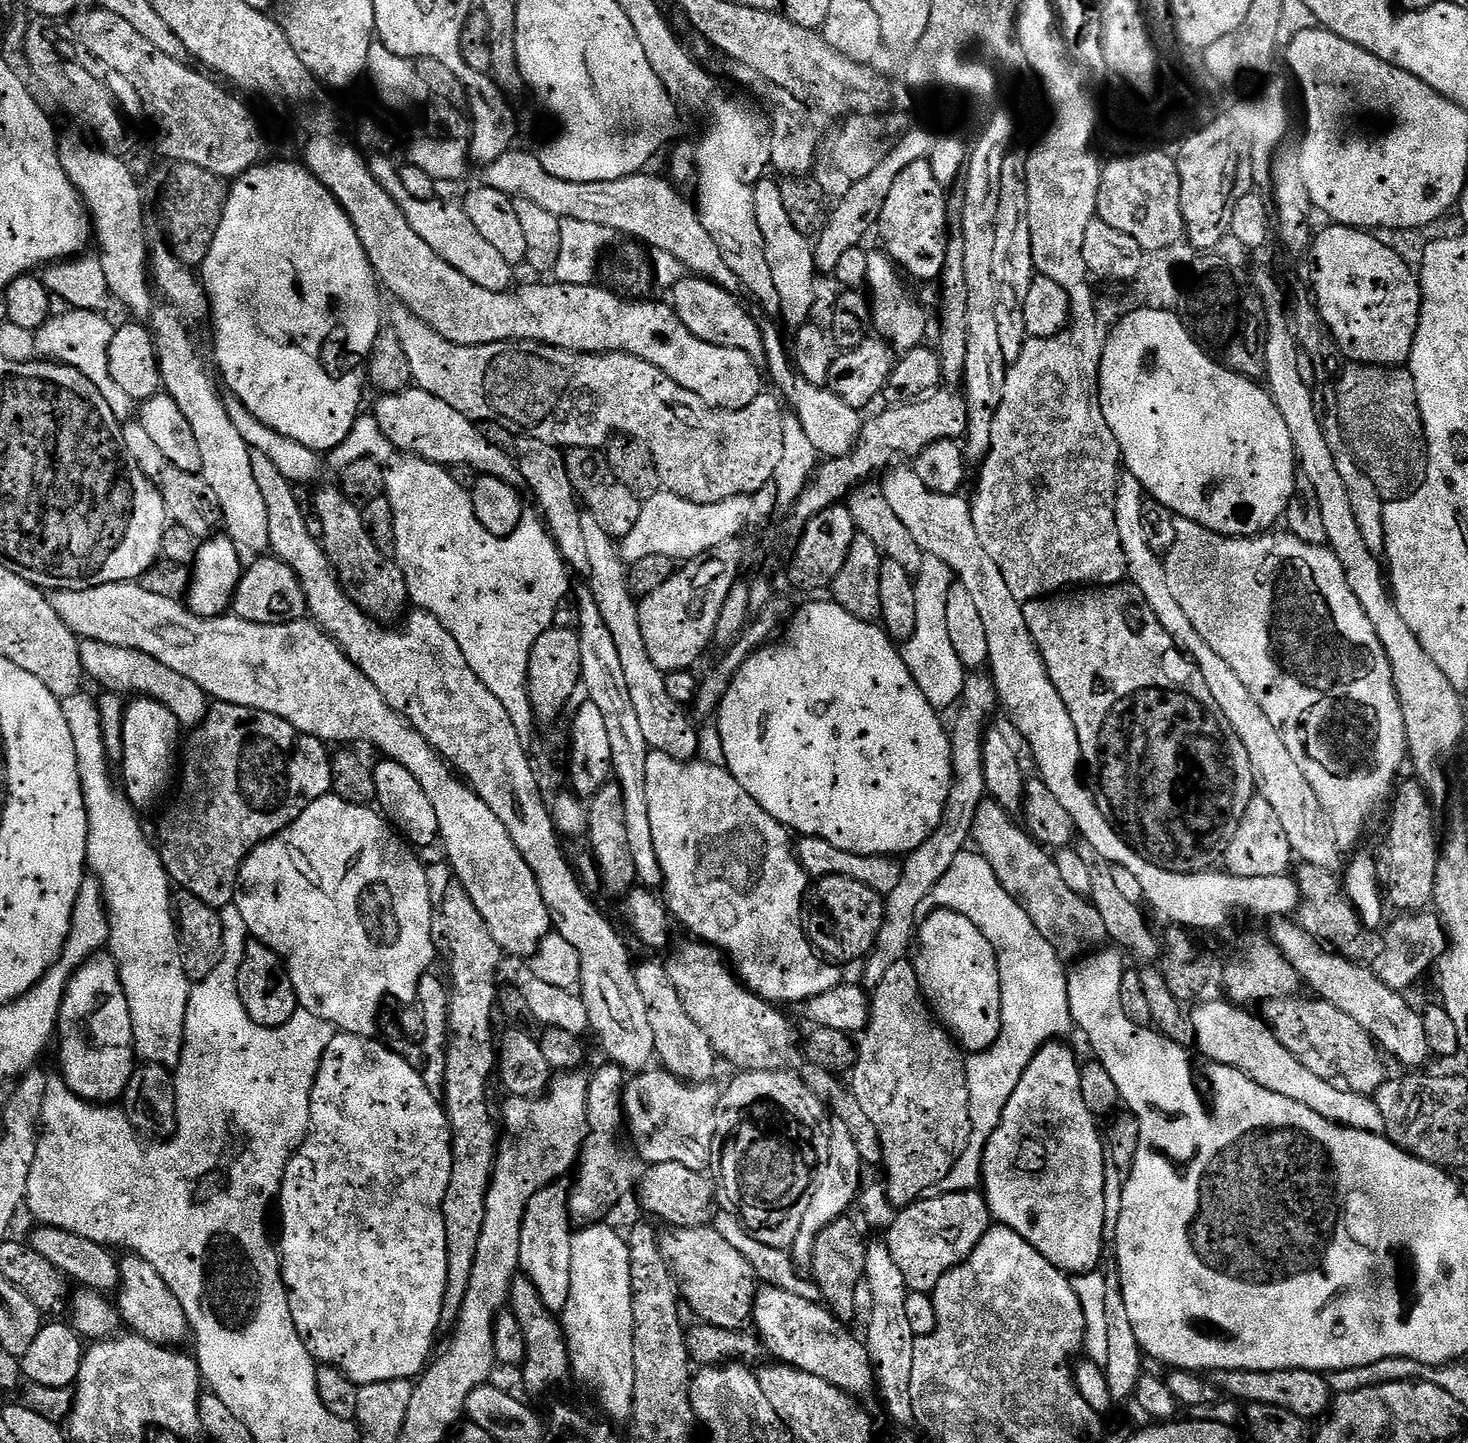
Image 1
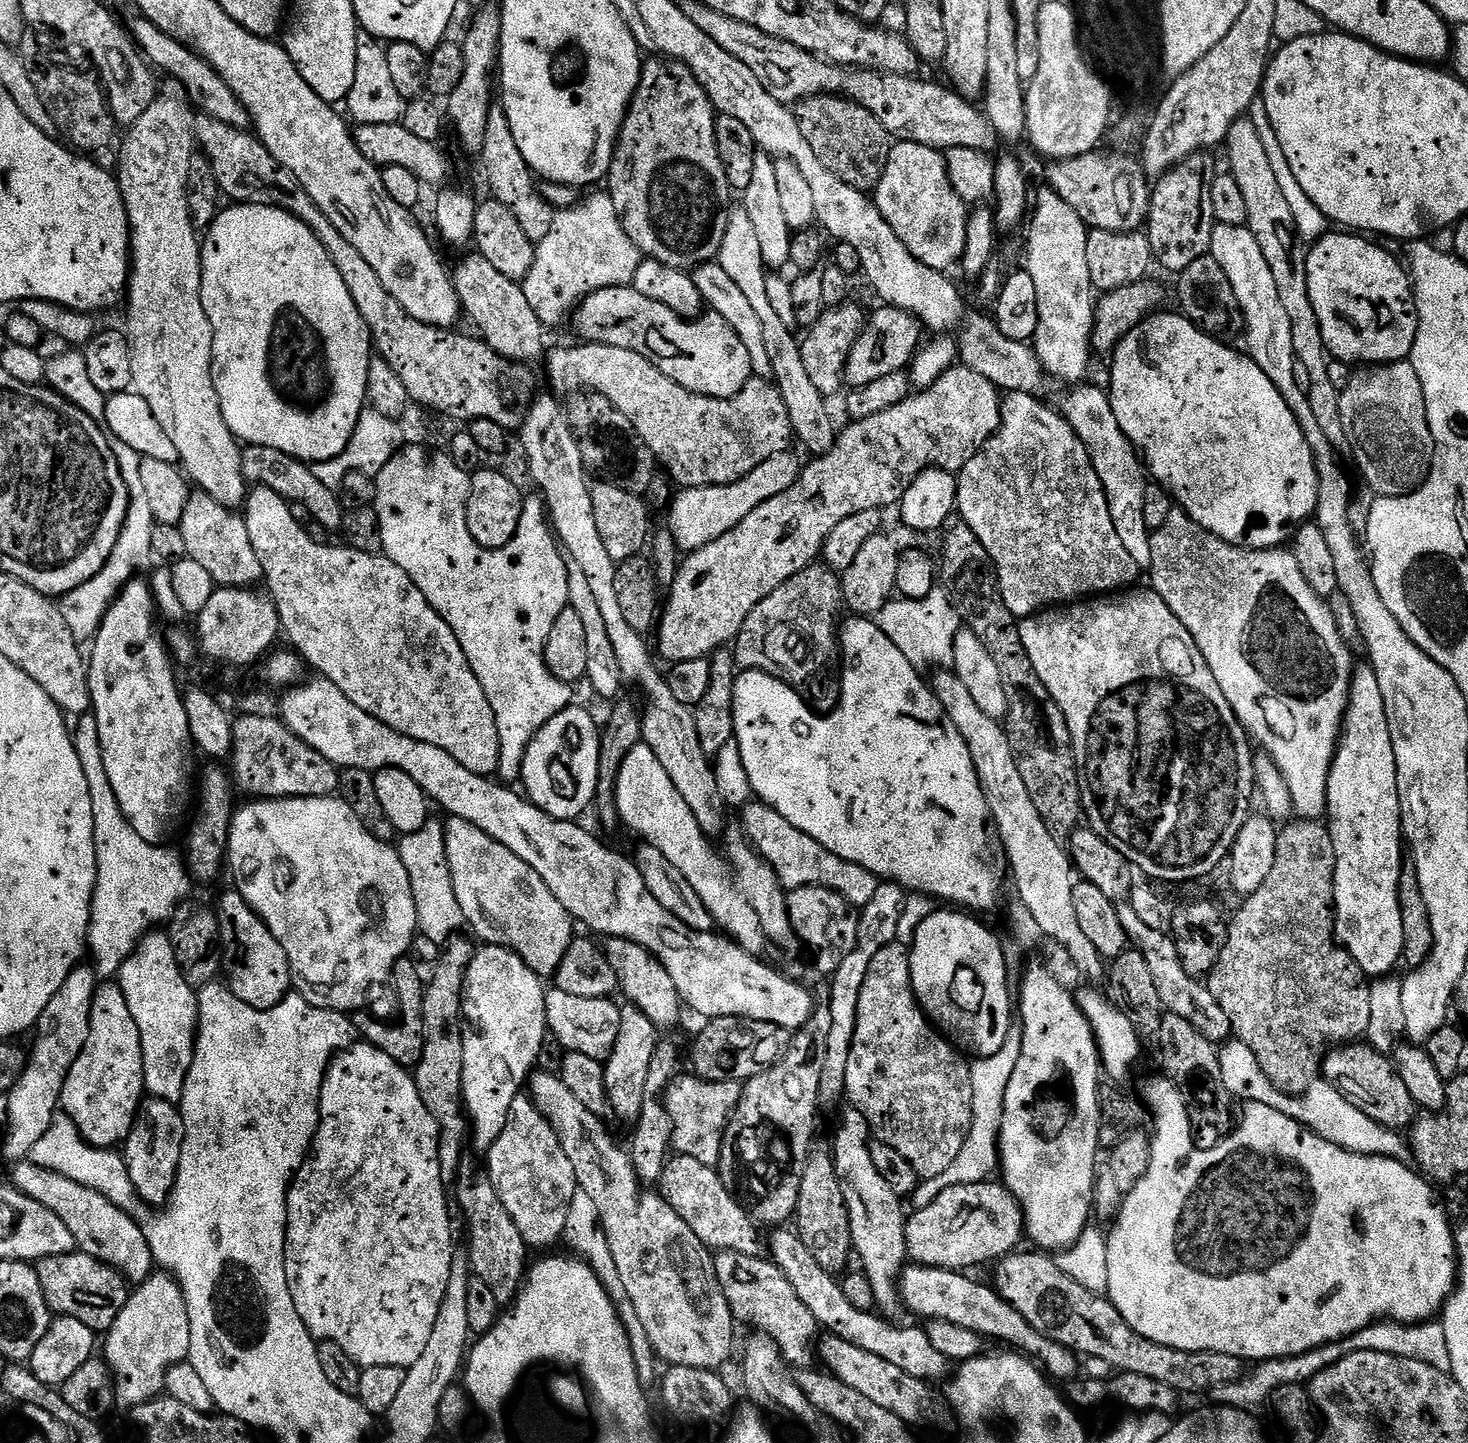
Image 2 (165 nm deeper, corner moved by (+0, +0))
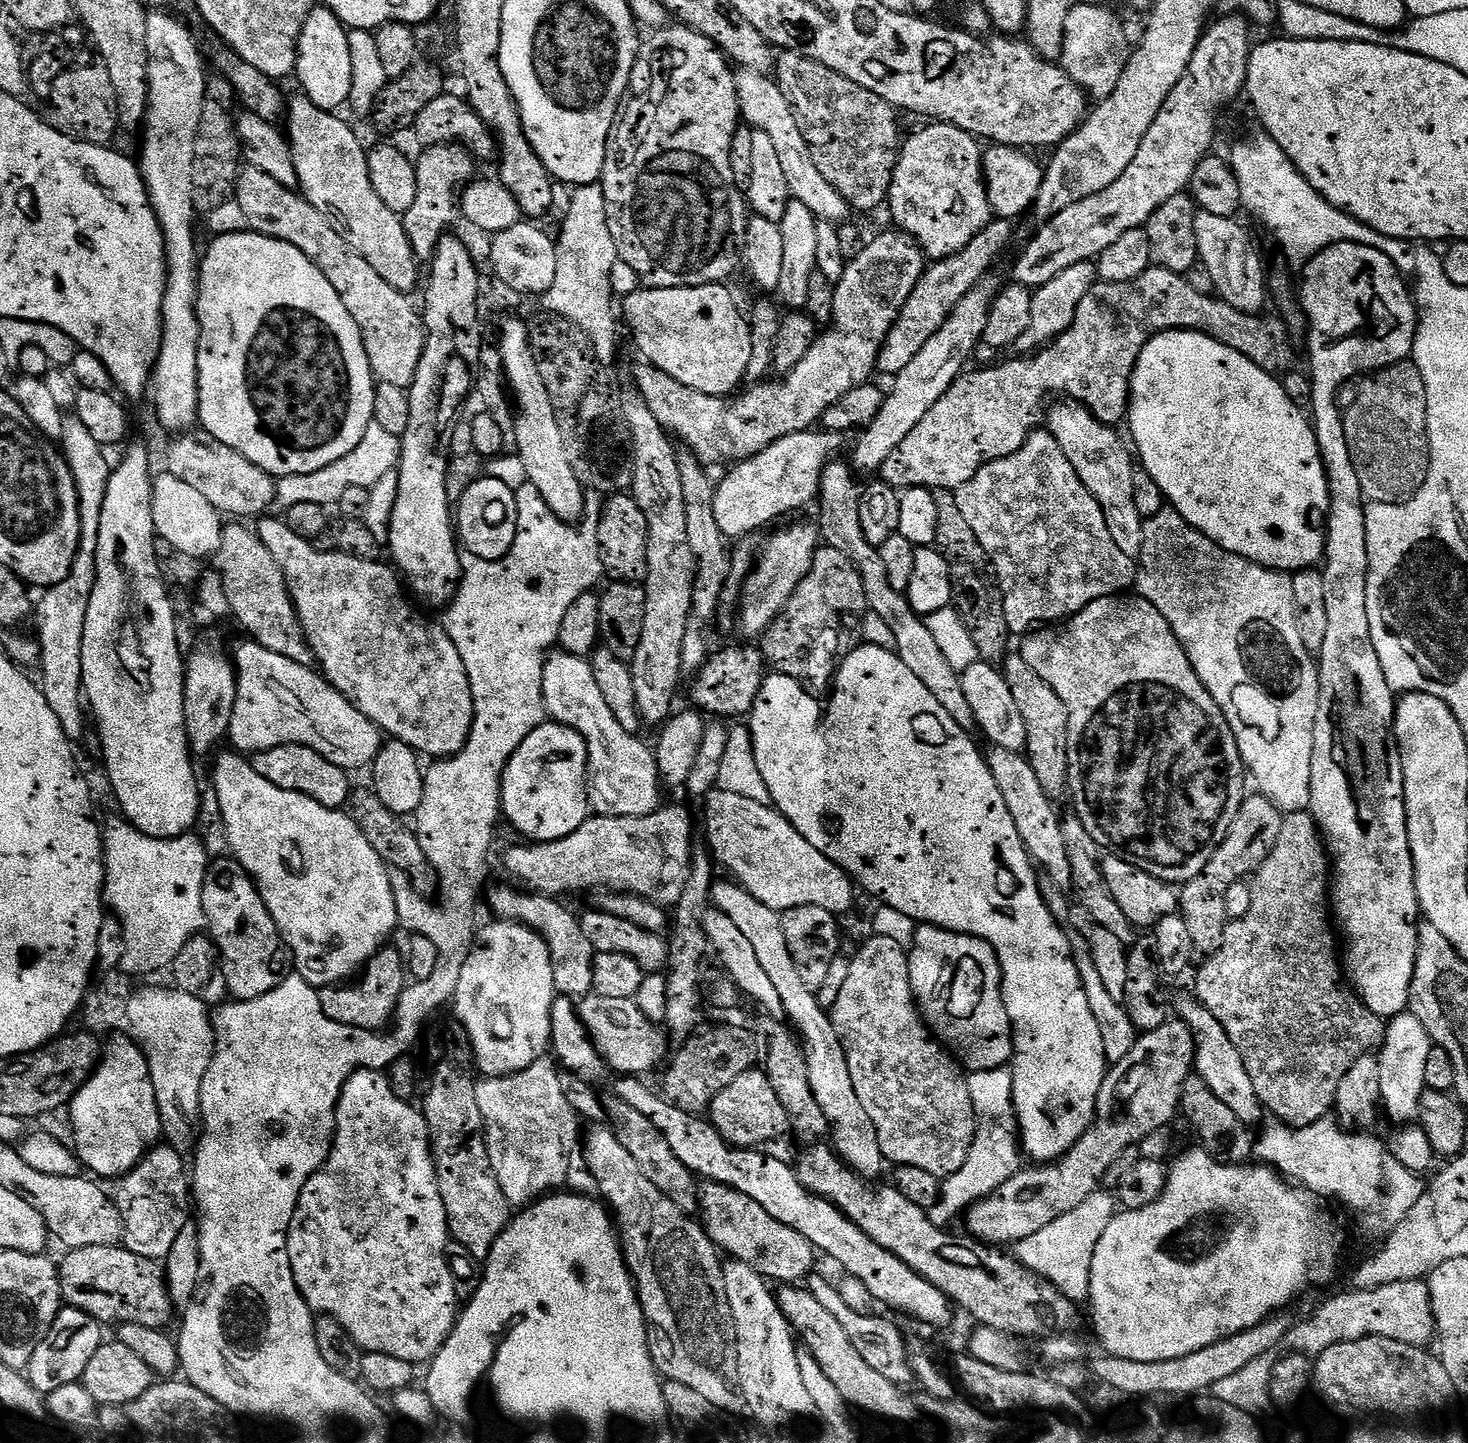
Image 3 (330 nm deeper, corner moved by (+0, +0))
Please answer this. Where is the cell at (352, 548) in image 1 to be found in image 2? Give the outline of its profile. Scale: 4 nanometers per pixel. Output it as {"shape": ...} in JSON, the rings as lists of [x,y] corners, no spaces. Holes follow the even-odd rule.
{"shape":[[[252,445],[245,447],[241,456],[243,474],[247,483],[274,490],[289,503],[306,504],[318,526],[320,524],[328,530],[336,531],[343,527],[345,511],[337,491],[326,486],[305,461],[296,460],[293,456],[283,454],[274,447],[254,447]]]}

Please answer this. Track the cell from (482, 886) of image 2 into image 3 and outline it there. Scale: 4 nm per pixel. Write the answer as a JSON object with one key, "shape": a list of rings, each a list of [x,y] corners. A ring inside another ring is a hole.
{"shape":[[[516,888],[494,889],[488,896],[489,906],[497,912],[495,915],[499,919],[525,924],[543,936],[544,941],[548,944],[548,949],[552,951],[556,991],[561,997],[583,998],[587,996],[593,991],[596,953],[593,952],[586,934],[582,934],[577,913],[567,912],[560,905],[559,899],[543,894],[523,896],[519,892],[521,889]]]}

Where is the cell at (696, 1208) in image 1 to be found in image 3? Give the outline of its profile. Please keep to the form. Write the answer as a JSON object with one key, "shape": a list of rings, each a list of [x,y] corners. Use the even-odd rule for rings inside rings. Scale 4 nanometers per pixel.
{"shape":[[[704,1182],[700,1184],[699,1215],[704,1215],[702,1227],[721,1253],[733,1260],[741,1260],[769,1282],[781,1280],[784,1286],[796,1286],[813,1275],[818,1251],[798,1231],[772,1218],[746,1194],[728,1185]]]}

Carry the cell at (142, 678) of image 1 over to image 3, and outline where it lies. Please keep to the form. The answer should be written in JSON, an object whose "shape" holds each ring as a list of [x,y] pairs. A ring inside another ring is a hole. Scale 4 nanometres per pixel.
{"shape":[[[235,750],[227,751],[221,751],[215,757],[215,760],[217,759],[216,773],[212,776],[212,784],[216,787],[216,804],[220,807],[221,818],[224,819],[224,832],[228,835],[229,846],[232,847],[231,855],[255,880],[256,888],[264,900],[266,910],[270,910],[270,914],[276,923],[276,929],[279,930],[280,936],[284,940],[284,947],[288,949],[291,959],[294,961],[295,971],[299,976],[306,978],[308,985],[317,990],[331,984],[341,985],[351,981],[368,963],[368,959],[378,949],[385,947],[391,941],[388,939],[391,938],[392,931],[398,928],[394,890],[390,882],[388,865],[376,853],[374,846],[370,846],[370,842],[366,842],[366,834],[362,834],[362,830],[354,823],[347,811],[327,808],[318,802],[314,802],[314,798],[310,798],[306,794],[298,794],[291,788],[280,788],[274,780],[262,778],[262,774],[258,774],[258,770],[252,764],[251,759],[245,758]]]}

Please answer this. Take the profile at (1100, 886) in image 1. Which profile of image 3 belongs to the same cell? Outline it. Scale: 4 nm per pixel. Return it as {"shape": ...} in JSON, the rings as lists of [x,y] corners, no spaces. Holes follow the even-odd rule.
{"shape":[[[1195,998],[1184,1000],[1180,1005],[1177,1003],[1174,1012],[1196,1038],[1195,1073],[1203,1078],[1210,1090],[1214,1090],[1214,1094],[1218,1094],[1218,1098],[1222,1098],[1222,1102],[1226,1102],[1226,1106],[1230,1106],[1230,1110],[1234,1110],[1234,1114],[1238,1114],[1242,1123],[1256,1126],[1266,1116],[1266,1109],[1254,1090],[1254,1082],[1250,1082],[1250,1074],[1238,1046],[1234,1046],[1222,1022],[1218,1022],[1218,1018],[1214,1018],[1214,1014],[1210,1014],[1210,1010]]]}

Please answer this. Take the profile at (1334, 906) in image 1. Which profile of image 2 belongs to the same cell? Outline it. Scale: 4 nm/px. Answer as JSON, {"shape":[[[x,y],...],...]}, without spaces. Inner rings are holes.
{"shape":[[[1293,819],[1285,823],[1279,829],[1276,838],[1276,853],[1274,854],[1274,867],[1270,869],[1270,874],[1262,886],[1250,897],[1243,901],[1244,904],[1228,920],[1228,937],[1226,946],[1222,946],[1222,954],[1218,962],[1206,977],[1206,983],[1218,1006],[1226,1013],[1226,1018],[1230,1018],[1232,1036],[1241,1040],[1250,1048],[1254,1058],[1258,1058],[1258,1066],[1262,1066],[1262,1074],[1278,1086],[1287,1096],[1300,1096],[1314,1081],[1321,1079],[1321,1068],[1330,1050],[1337,1049],[1343,1045],[1351,1045],[1361,1038],[1367,1037],[1370,1026],[1370,990],[1372,985],[1369,977],[1364,975],[1362,966],[1350,958],[1350,954],[1341,948],[1336,938],[1336,903],[1334,902],[1334,870],[1336,869],[1336,859],[1334,858],[1334,842],[1330,838],[1327,827],[1319,820]]]}

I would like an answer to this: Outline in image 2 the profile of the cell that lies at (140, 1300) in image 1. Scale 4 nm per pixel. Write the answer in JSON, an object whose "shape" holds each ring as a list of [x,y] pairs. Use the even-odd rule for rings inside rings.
{"shape":[[[16,1162],[11,1165],[11,1187],[18,1188],[23,1196],[44,1204],[46,1210],[54,1210],[58,1218],[76,1236],[76,1246],[81,1253],[91,1253],[92,1257],[115,1269],[123,1277],[130,1278],[133,1285],[143,1284],[150,1275],[154,1261],[148,1250],[146,1234],[142,1234],[140,1223],[126,1214],[110,1198],[100,1196],[96,1190],[84,1188],[78,1182],[67,1180],[62,1174],[46,1170],[31,1162]]]}

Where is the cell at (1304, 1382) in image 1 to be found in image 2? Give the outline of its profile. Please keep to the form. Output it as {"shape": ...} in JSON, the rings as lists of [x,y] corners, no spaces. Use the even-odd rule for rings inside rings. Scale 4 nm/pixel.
{"shape":[[[1040,1250],[1017,1251],[995,1265],[994,1288],[1000,1297],[1026,1318],[1026,1322],[1048,1339],[1070,1348],[1081,1357],[1093,1356],[1104,1364],[1116,1368],[1117,1373],[1129,1372],[1154,1378],[1173,1390],[1188,1396],[1210,1394],[1230,1386],[1246,1375],[1245,1361],[1234,1354],[1174,1350],[1138,1334],[1122,1318],[1107,1295],[1086,1290],[1057,1266],[1051,1255]]]}

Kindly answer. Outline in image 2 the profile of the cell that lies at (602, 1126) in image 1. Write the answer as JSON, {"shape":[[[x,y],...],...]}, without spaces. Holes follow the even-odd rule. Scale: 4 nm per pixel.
{"shape":[[[625,1003],[620,1009],[621,1025],[618,1029],[618,1038],[614,1044],[613,1053],[603,1062],[604,1077],[606,1078],[606,1092],[608,1105],[612,1107],[612,1115],[618,1121],[625,1120],[628,1126],[635,1125],[642,1110],[642,1102],[646,1102],[646,1077],[650,1071],[650,1061],[654,1059],[654,1050],[660,1043],[661,1033],[638,1010],[638,1006]]]}

